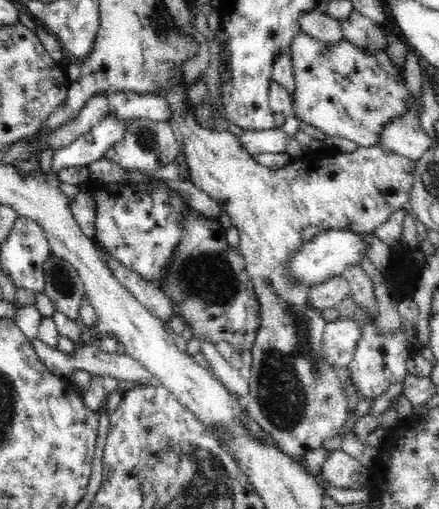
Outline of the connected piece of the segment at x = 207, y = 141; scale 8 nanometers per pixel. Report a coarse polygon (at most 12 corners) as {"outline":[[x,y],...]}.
{"outline":[[158,95],[259,304],[248,414],[297,462],[350,416],[302,230],[370,234],[416,162],[380,146],[262,167]]}

